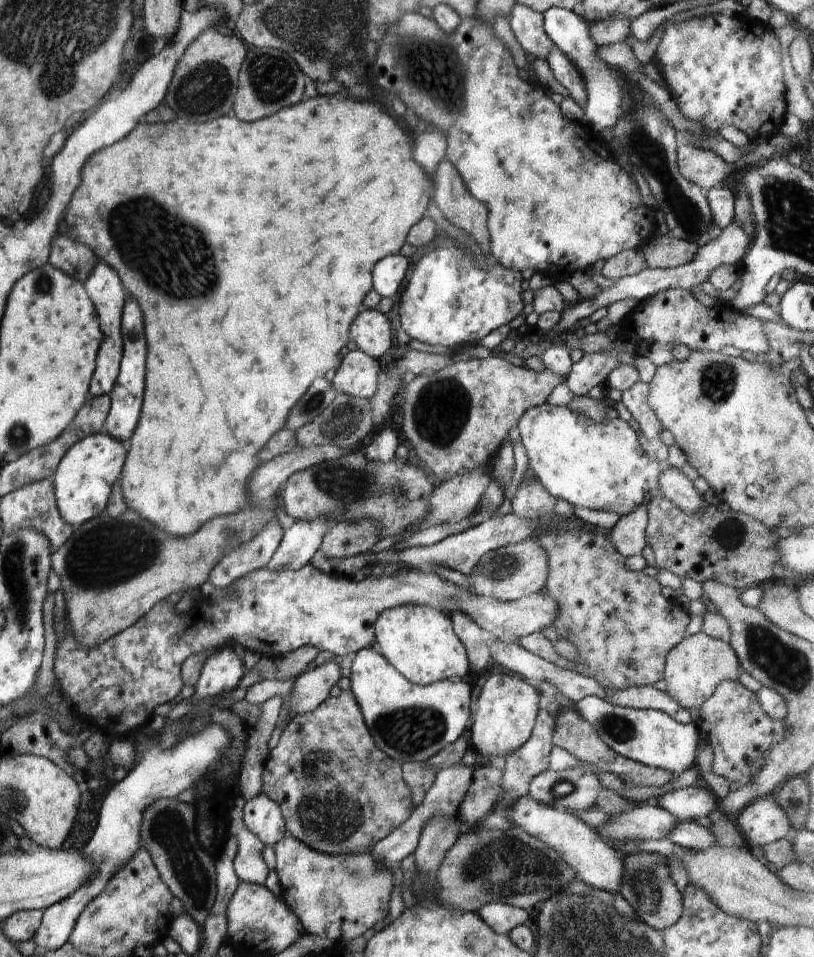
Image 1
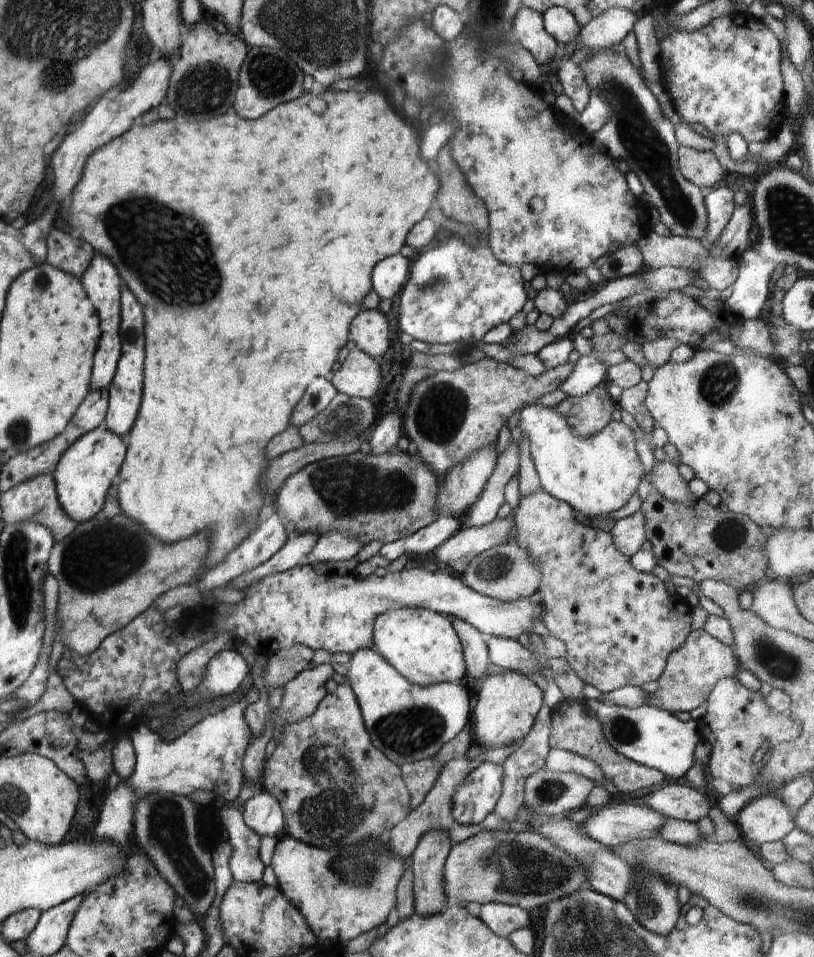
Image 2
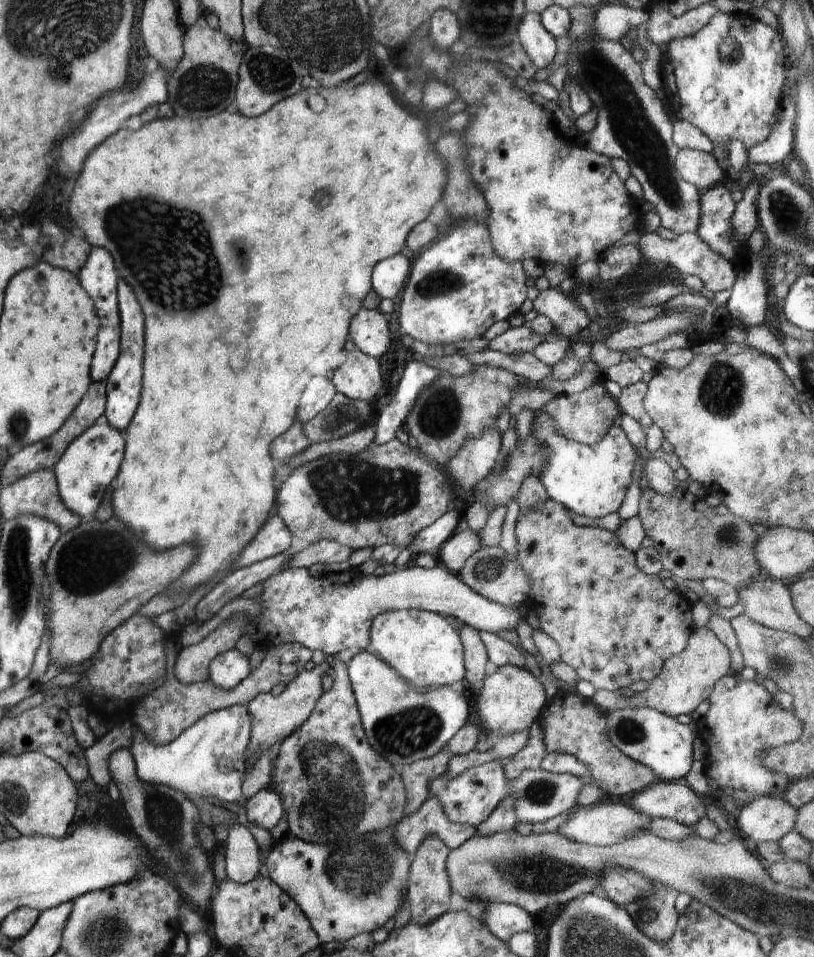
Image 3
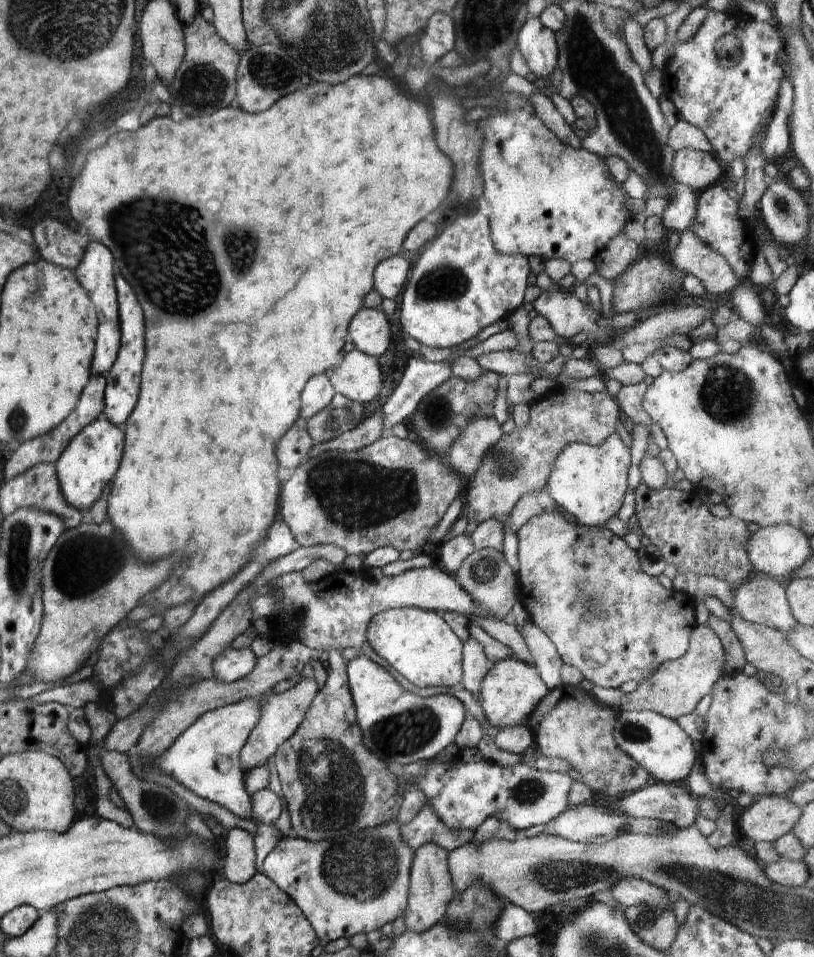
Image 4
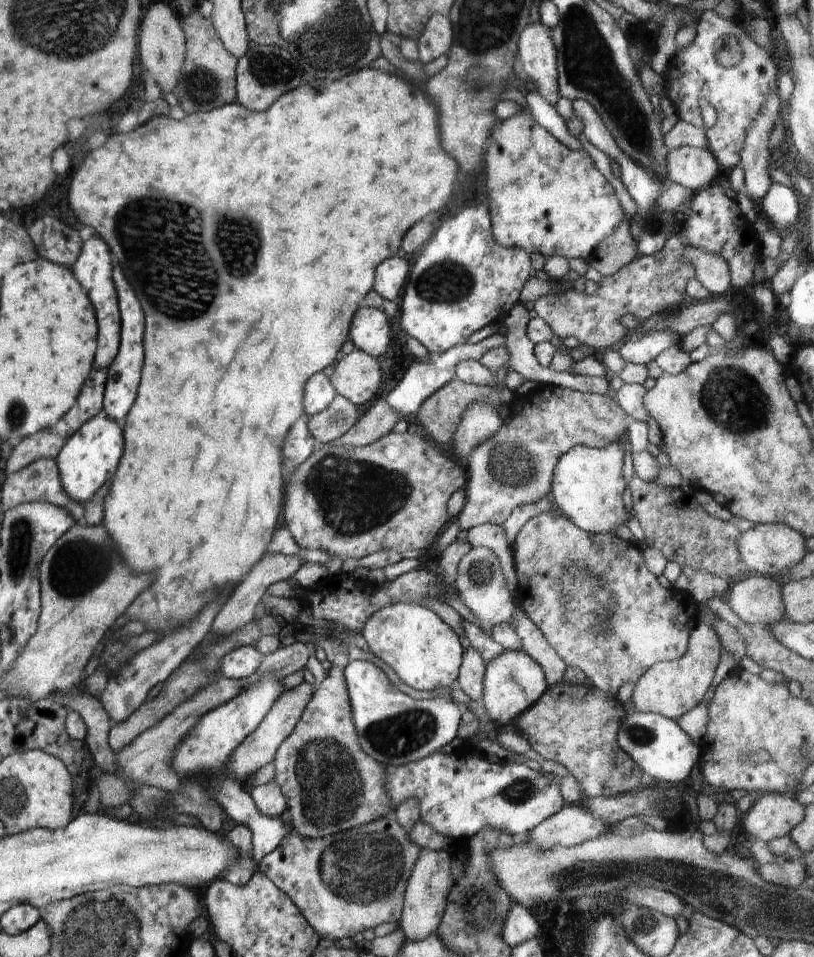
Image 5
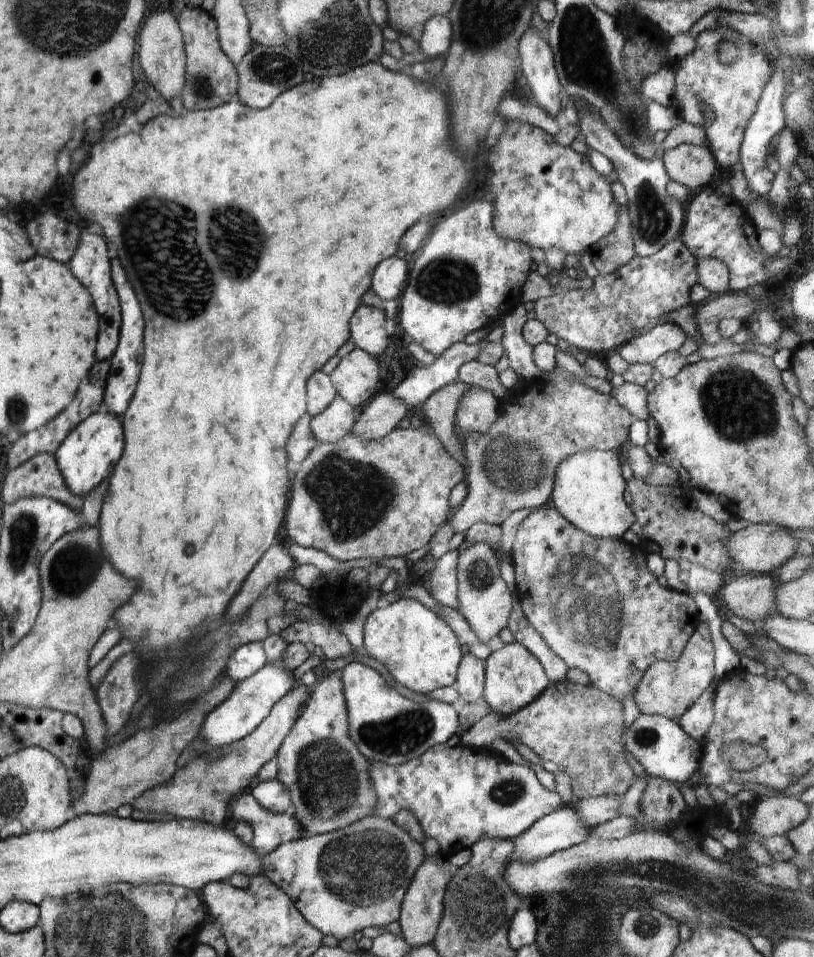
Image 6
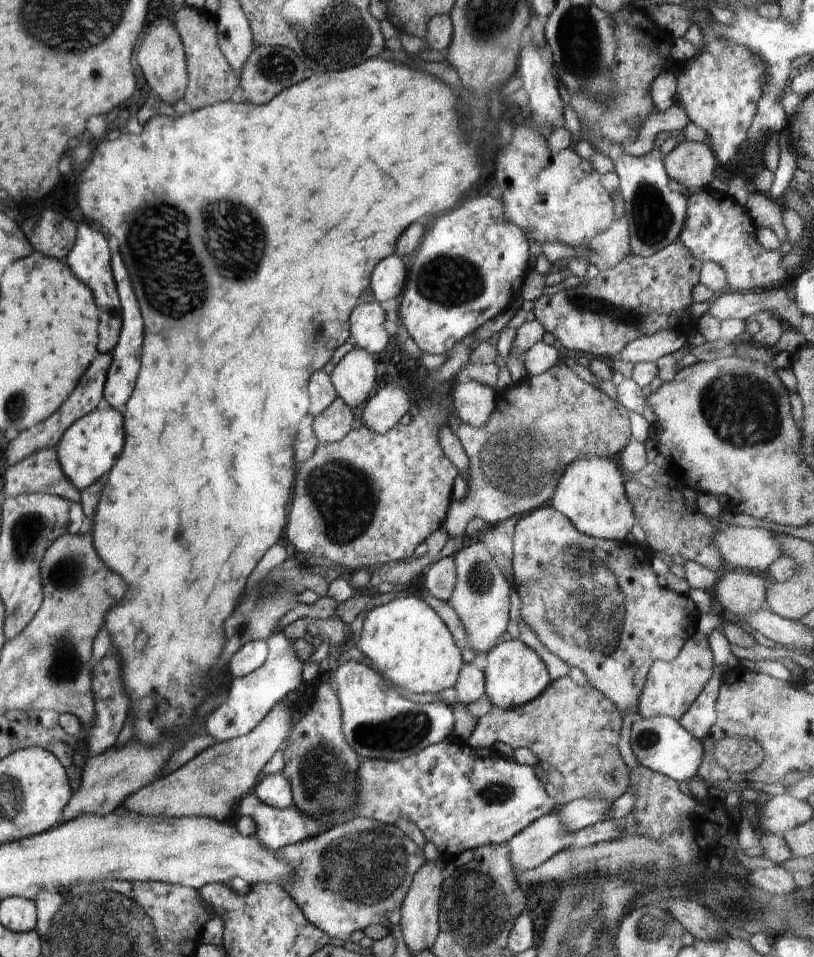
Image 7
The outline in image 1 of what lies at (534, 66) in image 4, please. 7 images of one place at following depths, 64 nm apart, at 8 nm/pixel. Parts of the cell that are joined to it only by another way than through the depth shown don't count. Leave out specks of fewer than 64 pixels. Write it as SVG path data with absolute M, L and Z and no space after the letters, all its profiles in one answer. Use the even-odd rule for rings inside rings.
M514 3L507 16L510 28L520 46L536 58L545 59L554 47L543 27L543 14L529 6Z

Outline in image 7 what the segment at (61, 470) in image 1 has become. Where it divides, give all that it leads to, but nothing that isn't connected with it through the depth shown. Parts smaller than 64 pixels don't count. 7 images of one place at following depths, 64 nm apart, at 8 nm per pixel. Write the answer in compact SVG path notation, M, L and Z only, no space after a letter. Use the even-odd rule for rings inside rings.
M103 398L92 413L74 422L64 431L61 442L56 446L61 469L77 489L82 492L94 485L104 474L110 474L124 446L124 424L122 416Z

